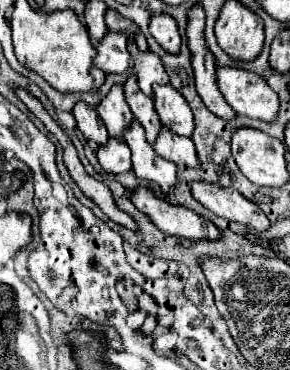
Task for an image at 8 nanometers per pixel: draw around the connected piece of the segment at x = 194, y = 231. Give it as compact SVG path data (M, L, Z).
M139 188L133 192L131 202L141 210L149 220L165 234L169 236L179 236L187 240L211 240L217 242L221 238L221 230L195 214L189 208L183 206L173 206L161 198L157 198L151 190Z

